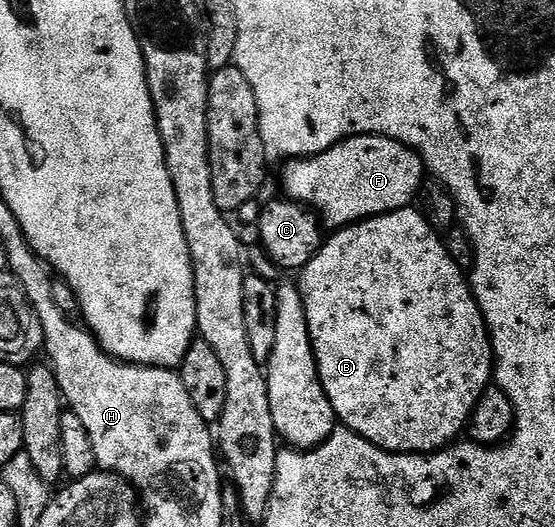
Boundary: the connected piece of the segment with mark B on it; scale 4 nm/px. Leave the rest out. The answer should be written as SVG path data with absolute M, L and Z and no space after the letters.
M414 207L381 213L378 217L369 217L366 221L347 225L331 233L334 234L331 237L329 234L323 240L318 254L301 270L299 277L302 278L297 278L296 284L304 299L320 383L332 403L335 418L345 428L359 433L376 447L390 453L434 453L437 449L445 449L459 440L465 430L466 420L472 415L480 395L491 384L494 376L494 349L490 345L490 332L486 330L486 321L482 317L478 300L474 298L467 274L448 255L446 242L439 230L433 229L426 220L426 214Z

